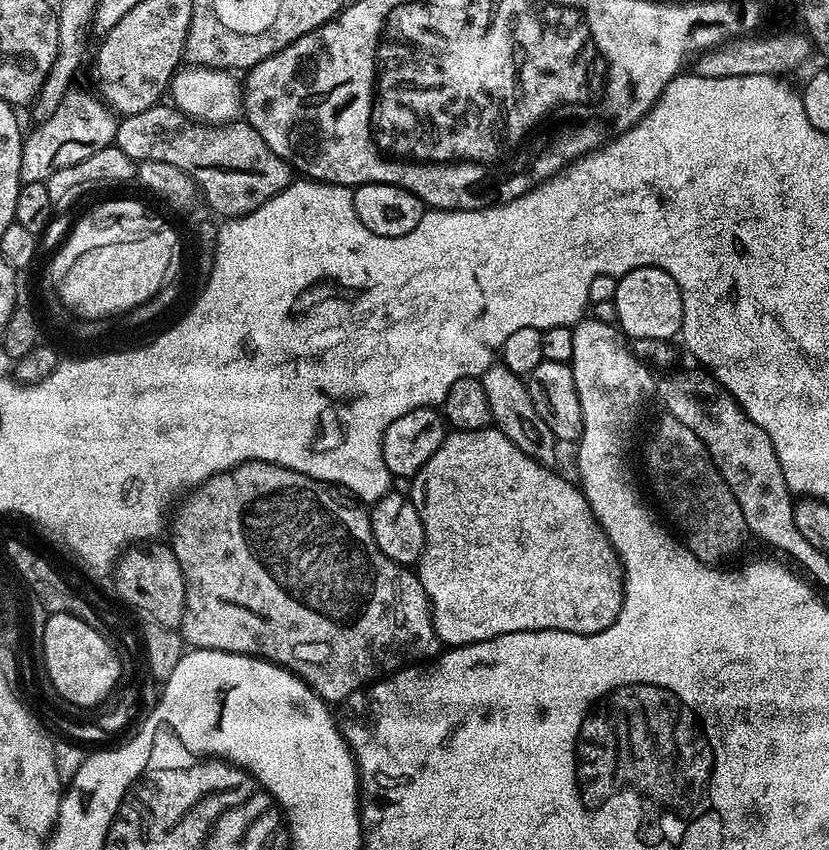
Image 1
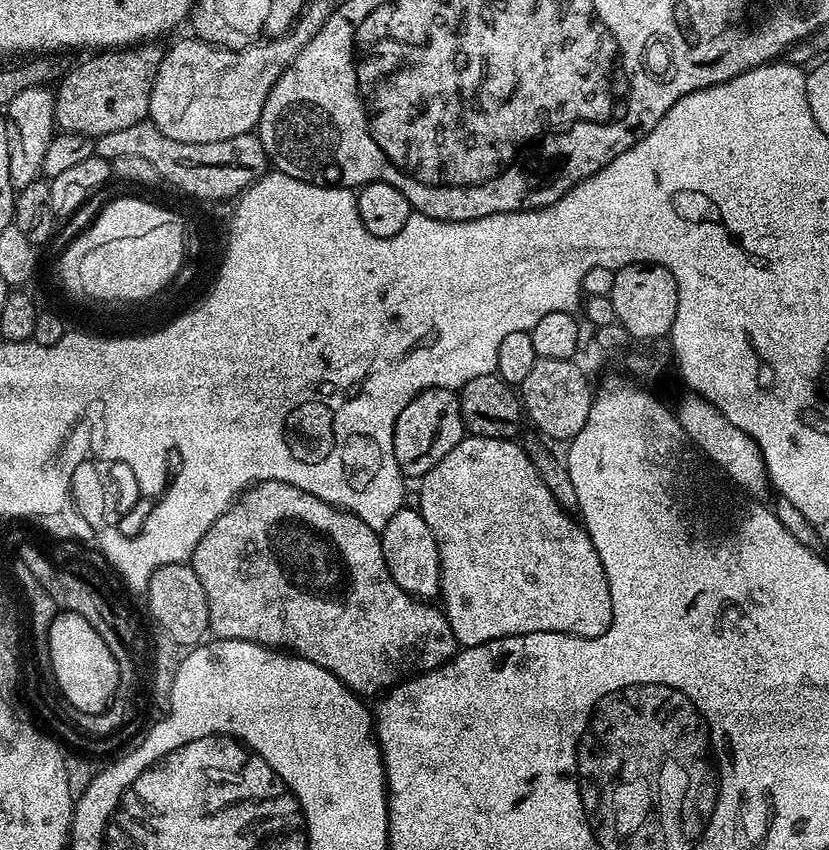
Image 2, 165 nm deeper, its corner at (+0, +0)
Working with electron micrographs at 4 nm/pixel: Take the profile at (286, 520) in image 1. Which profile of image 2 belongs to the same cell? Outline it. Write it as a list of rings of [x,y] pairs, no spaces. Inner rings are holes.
[[[261,480],[260,483],[245,488],[217,518],[214,526],[206,530],[202,542],[198,542],[198,546],[192,552],[190,563],[194,574],[198,574],[198,582],[202,582],[202,590],[206,590],[206,602],[210,610],[208,627],[213,637],[222,640],[245,640],[273,650],[287,650],[303,660],[309,660],[330,670],[330,674],[337,676],[347,688],[357,694],[383,693],[389,686],[419,676],[421,672],[429,672],[432,668],[442,667],[449,663],[458,651],[456,639],[450,630],[450,622],[443,611],[437,605],[436,608],[432,605],[435,603],[411,596],[406,590],[402,590],[402,586],[398,586],[398,582],[394,582],[386,566],[386,558],[382,554],[377,529],[366,526],[366,522],[362,522],[362,518],[358,518],[353,512],[346,512],[334,504],[322,502],[314,498],[314,494],[306,494],[306,490],[298,490],[298,486],[290,486],[286,482]]]

